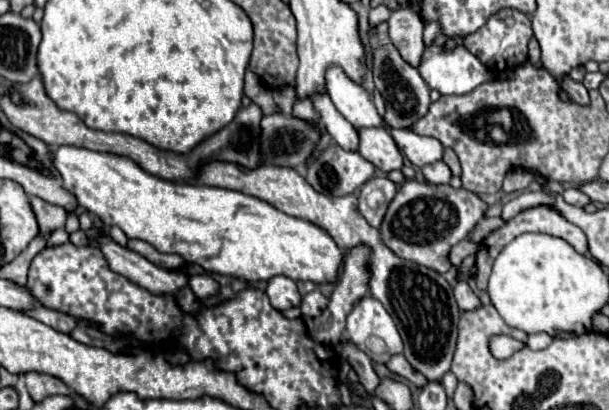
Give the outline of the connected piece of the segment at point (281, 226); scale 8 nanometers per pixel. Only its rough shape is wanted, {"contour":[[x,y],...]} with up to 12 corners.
{"contour":[[53,148],[79,206],[247,282],[333,284],[313,222],[129,158]]}

